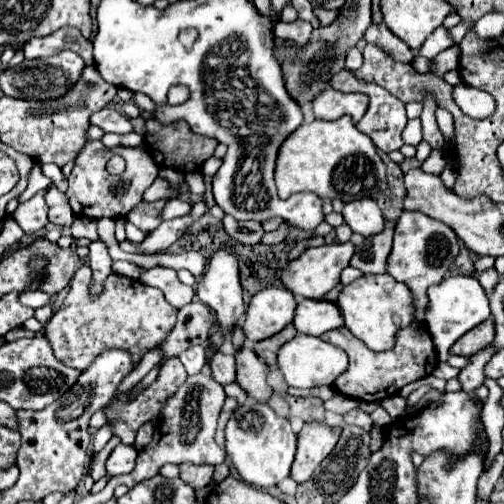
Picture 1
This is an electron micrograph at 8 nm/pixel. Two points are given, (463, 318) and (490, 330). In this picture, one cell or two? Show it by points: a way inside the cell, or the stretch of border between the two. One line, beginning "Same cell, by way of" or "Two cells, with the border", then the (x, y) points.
Two cells, with the border (454, 344), (467, 332), (470, 332), (470, 329), (489, 320), (491, 316)

